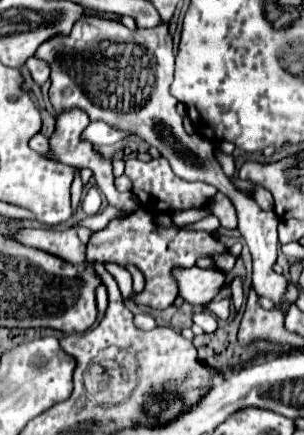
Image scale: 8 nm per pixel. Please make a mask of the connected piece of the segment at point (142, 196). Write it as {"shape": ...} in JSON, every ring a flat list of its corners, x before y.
{"shape":[[160,157,160,159,150,159,150,161,140,161,140,159,126,159,126,175,132,181,132,191,140,201,140,207,158,211,158,213,174,213,182,209,192,209,192,207,204,207,216,191,206,185,206,183,188,183,180,177,174,175,170,163]]}

